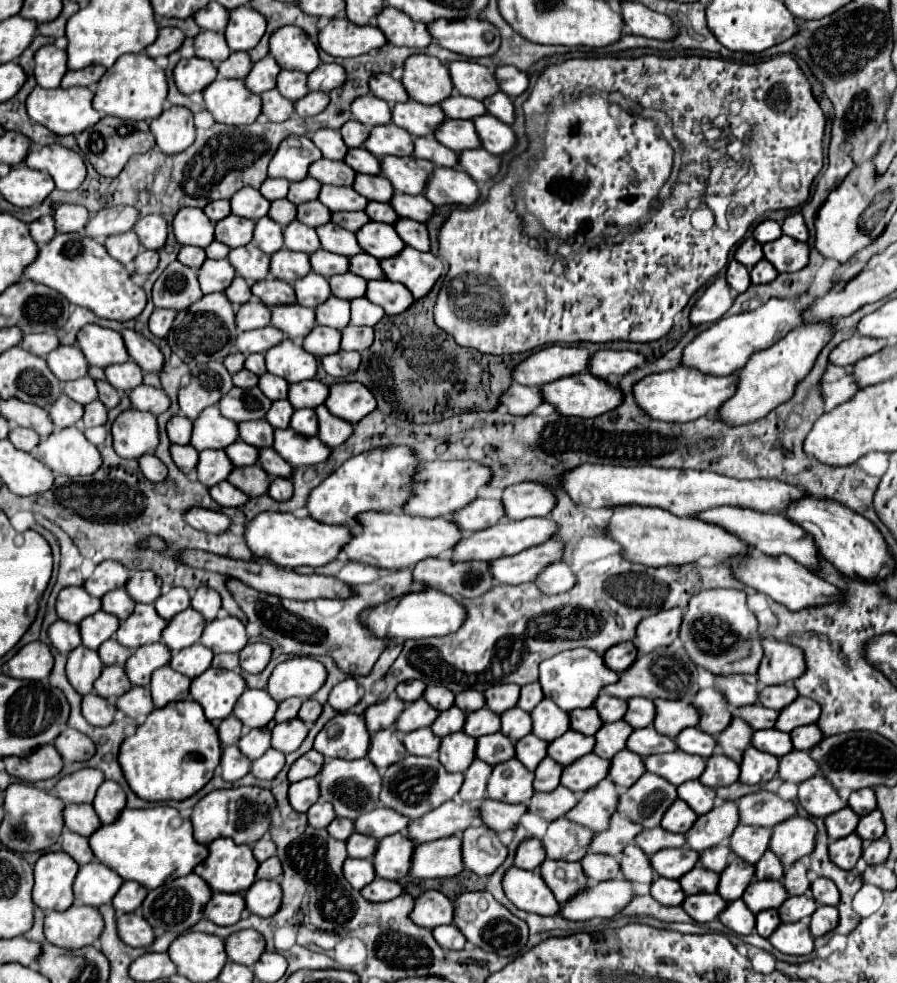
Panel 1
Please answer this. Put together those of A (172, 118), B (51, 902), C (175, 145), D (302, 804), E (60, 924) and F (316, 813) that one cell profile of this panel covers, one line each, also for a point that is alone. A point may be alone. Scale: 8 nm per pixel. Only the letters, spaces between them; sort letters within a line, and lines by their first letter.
A C
B
D
E
F

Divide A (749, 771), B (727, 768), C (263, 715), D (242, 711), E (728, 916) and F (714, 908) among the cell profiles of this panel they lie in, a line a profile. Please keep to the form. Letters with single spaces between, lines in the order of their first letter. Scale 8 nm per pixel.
A
B
C D
E
F

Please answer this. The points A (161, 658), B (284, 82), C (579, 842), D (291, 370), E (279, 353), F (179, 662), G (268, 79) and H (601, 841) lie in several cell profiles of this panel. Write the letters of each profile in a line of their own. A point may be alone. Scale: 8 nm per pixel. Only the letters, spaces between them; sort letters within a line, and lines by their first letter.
A
B
C
D E
F
G
H

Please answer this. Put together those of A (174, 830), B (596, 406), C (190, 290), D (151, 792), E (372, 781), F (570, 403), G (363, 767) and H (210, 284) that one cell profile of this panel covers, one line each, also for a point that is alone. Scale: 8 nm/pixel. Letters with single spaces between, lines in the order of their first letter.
A
B F
C
D
E G
H

